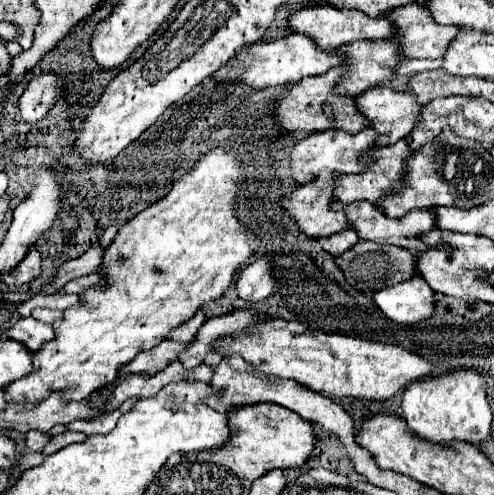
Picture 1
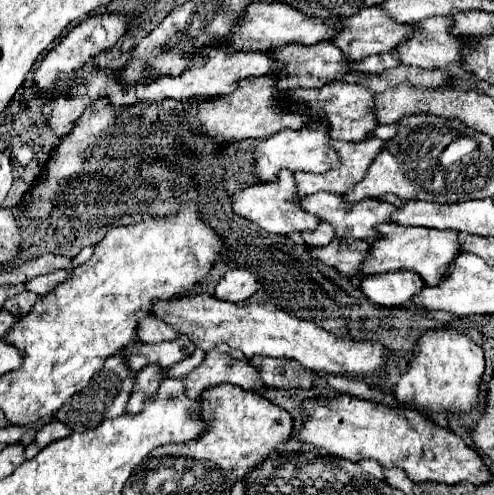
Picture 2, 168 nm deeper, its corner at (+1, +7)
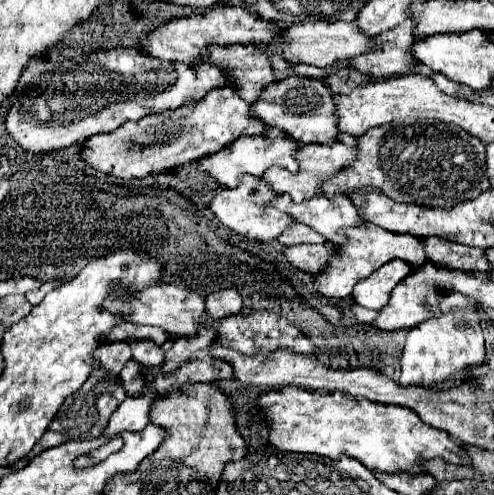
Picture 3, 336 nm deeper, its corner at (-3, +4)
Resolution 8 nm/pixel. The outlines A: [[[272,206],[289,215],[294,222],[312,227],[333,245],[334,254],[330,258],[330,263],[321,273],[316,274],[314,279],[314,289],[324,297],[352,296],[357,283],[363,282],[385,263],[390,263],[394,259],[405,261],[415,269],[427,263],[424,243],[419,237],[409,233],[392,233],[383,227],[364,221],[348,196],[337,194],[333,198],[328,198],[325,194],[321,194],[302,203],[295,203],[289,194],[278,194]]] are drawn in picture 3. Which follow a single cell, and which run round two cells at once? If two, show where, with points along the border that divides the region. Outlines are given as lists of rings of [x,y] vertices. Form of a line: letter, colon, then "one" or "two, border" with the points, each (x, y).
A: two, border (365, 221), (361, 226), (348, 226), (344, 230), (347, 240), (343, 244), (333, 246)

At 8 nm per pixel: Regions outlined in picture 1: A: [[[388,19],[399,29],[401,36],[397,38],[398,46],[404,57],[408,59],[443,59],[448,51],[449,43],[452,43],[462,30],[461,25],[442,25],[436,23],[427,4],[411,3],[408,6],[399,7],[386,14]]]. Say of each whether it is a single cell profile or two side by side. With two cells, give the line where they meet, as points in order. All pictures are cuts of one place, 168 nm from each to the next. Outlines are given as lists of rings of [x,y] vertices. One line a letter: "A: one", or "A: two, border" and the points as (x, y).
A: one

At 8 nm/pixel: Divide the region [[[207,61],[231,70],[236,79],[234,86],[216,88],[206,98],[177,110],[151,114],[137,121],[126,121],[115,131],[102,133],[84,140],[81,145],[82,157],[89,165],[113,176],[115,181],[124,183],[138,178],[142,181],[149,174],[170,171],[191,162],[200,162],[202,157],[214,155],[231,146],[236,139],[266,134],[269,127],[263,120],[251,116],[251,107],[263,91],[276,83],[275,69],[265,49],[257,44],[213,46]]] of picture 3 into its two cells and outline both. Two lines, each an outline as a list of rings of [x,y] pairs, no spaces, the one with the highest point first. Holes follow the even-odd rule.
[[[257,44],[213,46],[207,61],[231,70],[242,99],[252,104],[277,81],[269,55]]]
[[[226,85],[207,93],[206,98],[177,110],[151,114],[137,121],[126,121],[115,131],[102,133],[84,140],[82,157],[89,165],[124,183],[138,178],[142,181],[149,174],[170,171],[202,157],[214,155],[231,146],[236,139],[266,134],[269,127],[263,120],[251,116],[252,103],[242,99],[237,86]]]

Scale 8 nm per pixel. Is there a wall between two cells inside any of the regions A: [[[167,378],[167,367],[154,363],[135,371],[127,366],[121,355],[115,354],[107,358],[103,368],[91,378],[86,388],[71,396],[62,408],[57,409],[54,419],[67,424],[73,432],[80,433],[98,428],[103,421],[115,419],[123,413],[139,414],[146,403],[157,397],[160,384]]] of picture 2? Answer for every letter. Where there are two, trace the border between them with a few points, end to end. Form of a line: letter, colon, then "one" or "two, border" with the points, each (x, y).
A: two, border (136, 371), (133, 387), (124, 407), (125, 412)

